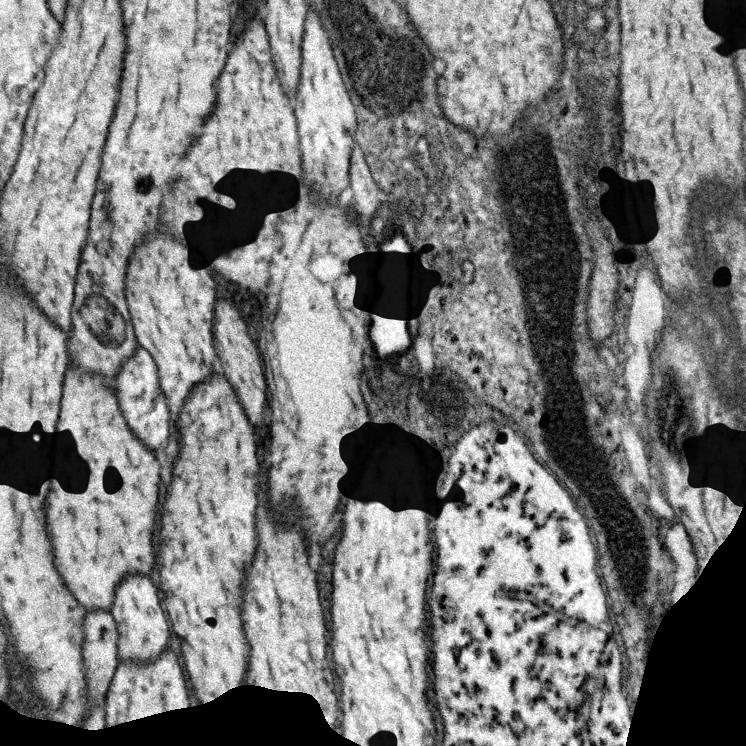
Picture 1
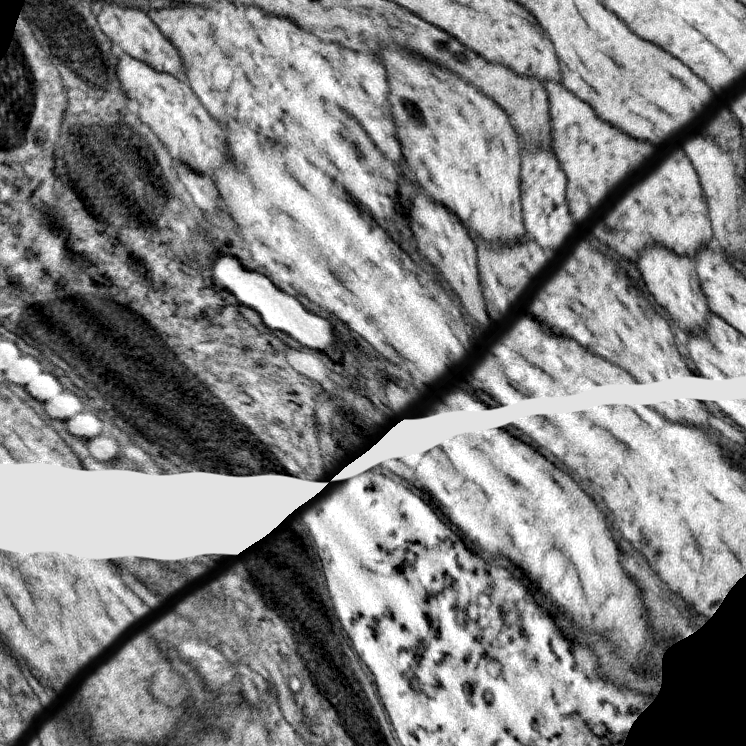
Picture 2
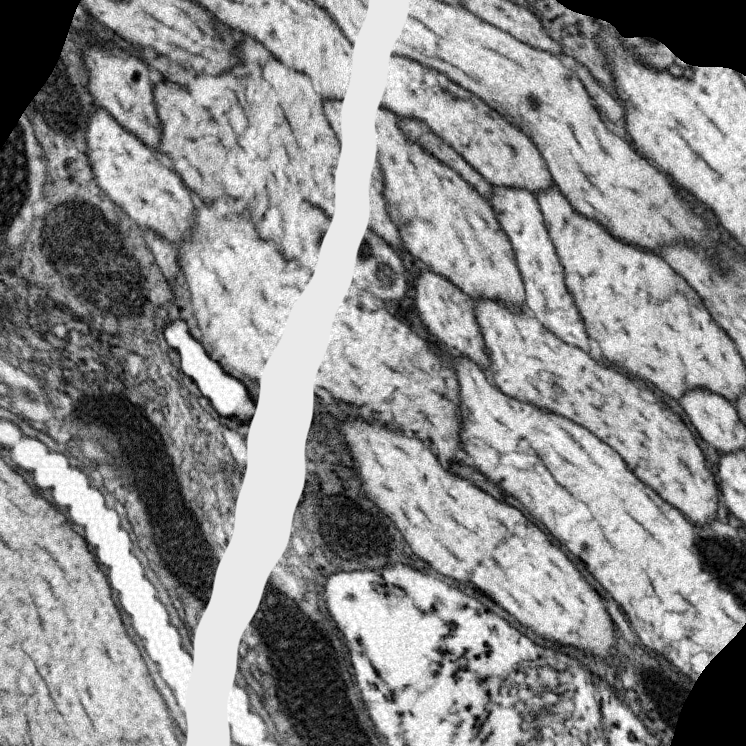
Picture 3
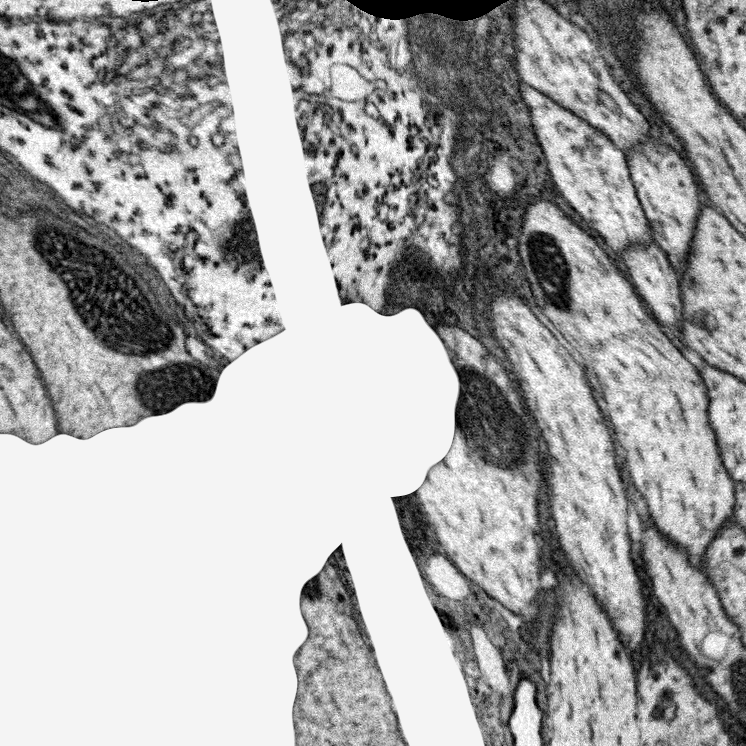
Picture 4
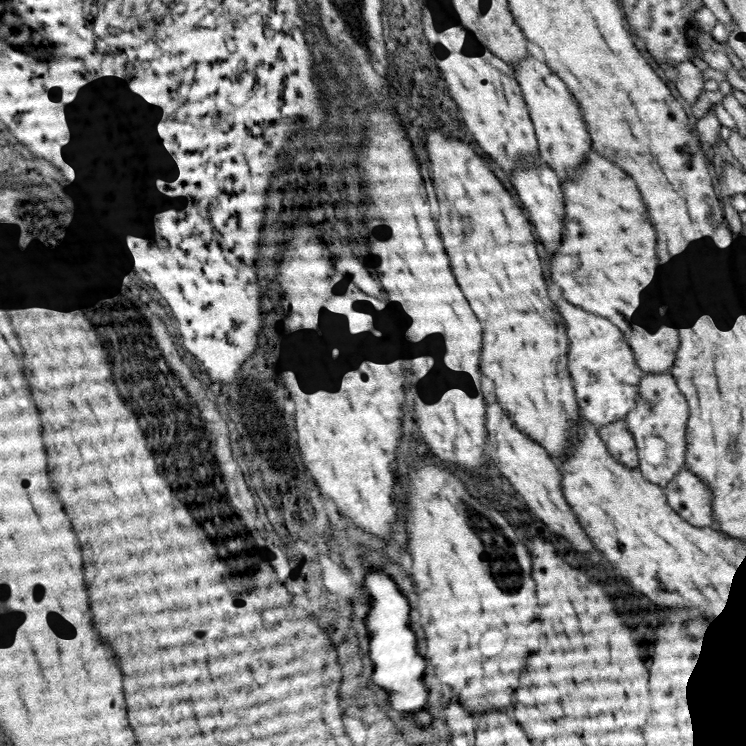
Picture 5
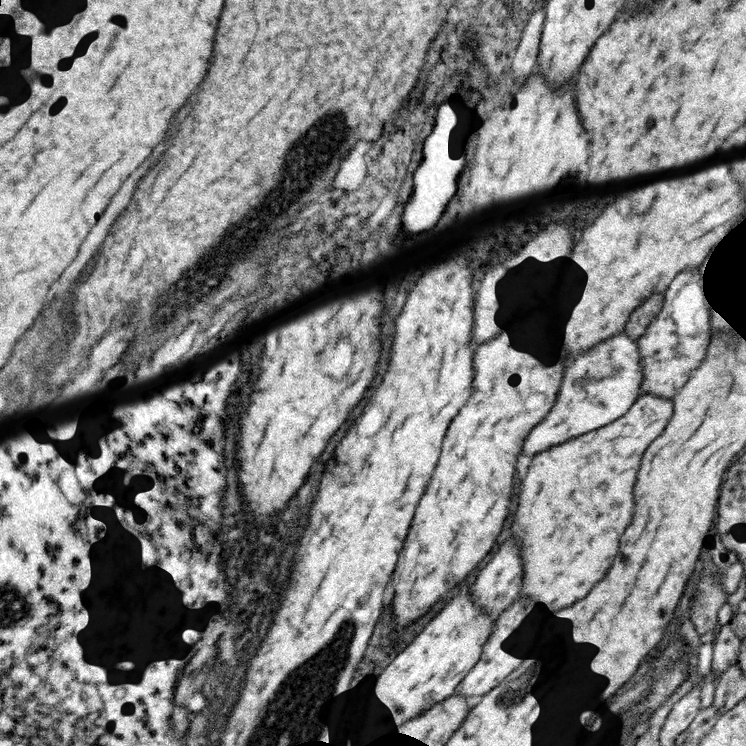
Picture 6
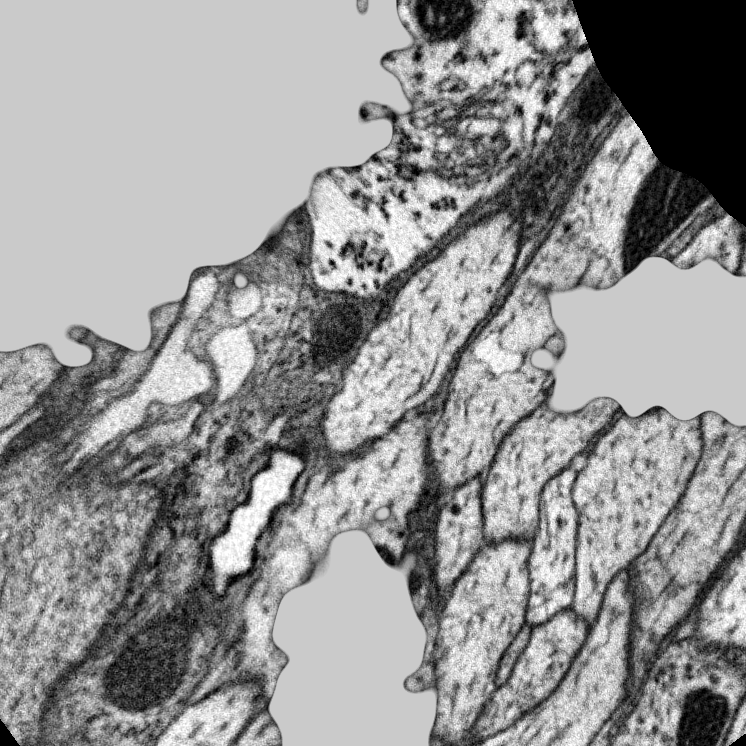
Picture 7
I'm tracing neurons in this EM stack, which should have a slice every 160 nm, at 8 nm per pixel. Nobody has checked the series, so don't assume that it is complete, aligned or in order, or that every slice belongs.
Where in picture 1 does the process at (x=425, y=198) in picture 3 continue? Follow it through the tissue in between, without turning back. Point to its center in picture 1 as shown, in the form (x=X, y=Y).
(x=172, y=302)

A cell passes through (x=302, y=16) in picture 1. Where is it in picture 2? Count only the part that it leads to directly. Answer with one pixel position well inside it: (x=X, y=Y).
(x=131, y=32)

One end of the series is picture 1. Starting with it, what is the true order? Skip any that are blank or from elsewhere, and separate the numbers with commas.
1, 2, 3, 7, 6, 5, 4

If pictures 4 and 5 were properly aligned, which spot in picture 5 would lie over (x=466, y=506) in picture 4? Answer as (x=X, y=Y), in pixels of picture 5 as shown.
(x=353, y=454)

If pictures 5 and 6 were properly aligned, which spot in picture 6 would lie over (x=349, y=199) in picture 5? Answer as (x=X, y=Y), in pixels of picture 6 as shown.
(x=335, y=499)

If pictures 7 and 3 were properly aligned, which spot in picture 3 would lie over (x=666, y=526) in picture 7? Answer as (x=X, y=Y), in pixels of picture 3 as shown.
(x=654, y=234)

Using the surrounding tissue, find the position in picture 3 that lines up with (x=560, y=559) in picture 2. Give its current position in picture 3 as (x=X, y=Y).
(x=591, y=660)

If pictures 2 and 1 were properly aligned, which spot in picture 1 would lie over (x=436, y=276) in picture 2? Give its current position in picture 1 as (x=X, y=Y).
(x=250, y=324)

